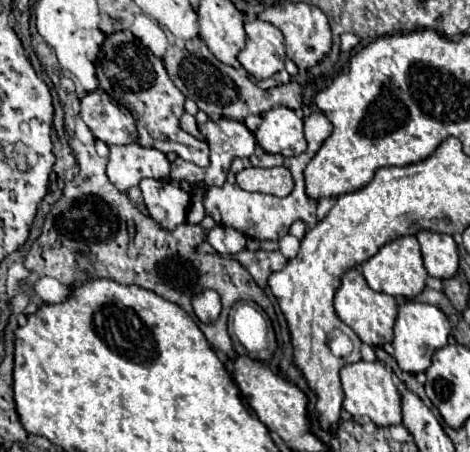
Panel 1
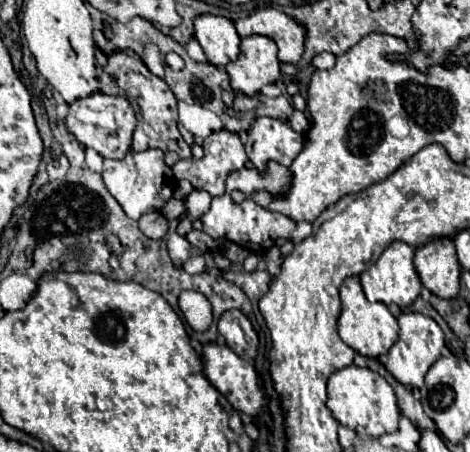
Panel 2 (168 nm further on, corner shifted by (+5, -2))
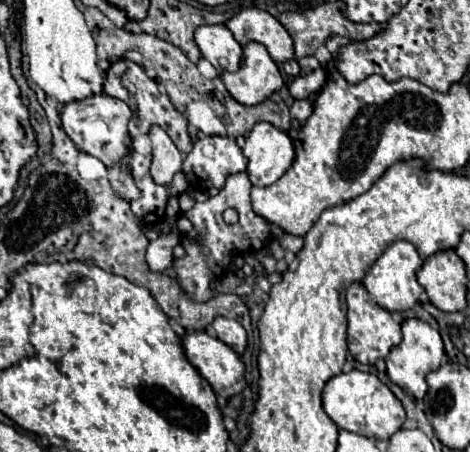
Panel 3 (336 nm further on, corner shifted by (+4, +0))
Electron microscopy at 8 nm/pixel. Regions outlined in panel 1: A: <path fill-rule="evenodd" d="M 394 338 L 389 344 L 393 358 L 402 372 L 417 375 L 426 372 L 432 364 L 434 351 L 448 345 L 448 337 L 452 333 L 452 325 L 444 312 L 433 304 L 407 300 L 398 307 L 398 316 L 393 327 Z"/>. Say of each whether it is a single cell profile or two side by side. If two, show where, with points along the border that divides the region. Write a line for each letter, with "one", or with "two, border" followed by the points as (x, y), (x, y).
A: one

